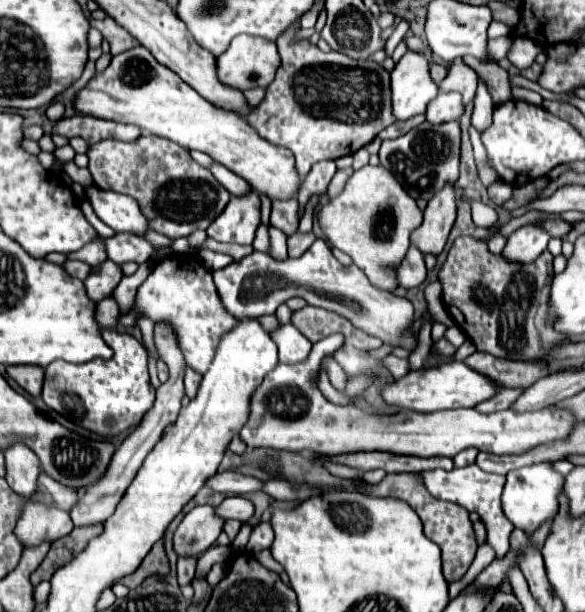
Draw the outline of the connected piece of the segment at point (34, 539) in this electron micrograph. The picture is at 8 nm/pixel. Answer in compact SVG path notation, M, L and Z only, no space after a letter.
M28 500L16 524L16 536L20 536L24 546L36 546L44 540L58 540L70 534L72 528L74 524L68 512Z

